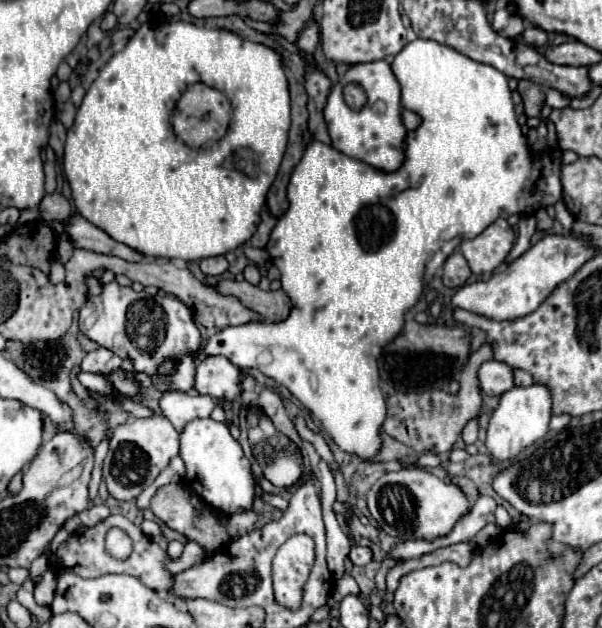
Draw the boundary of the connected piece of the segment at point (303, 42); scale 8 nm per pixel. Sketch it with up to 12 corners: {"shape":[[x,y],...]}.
{"shape":[[317,25],[303,31],[299,47],[313,55],[319,45]]}

